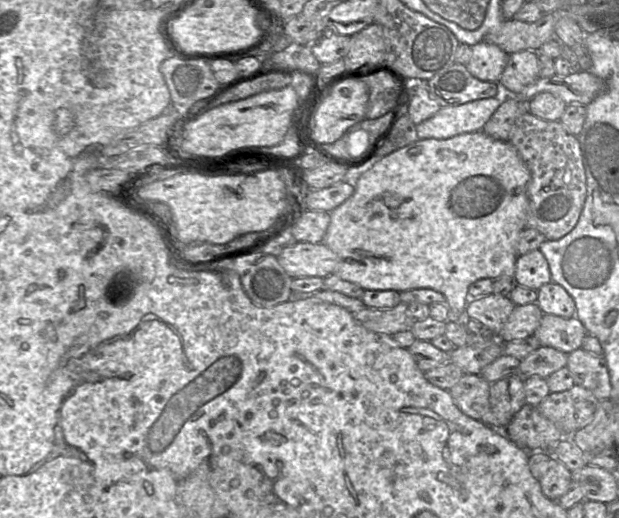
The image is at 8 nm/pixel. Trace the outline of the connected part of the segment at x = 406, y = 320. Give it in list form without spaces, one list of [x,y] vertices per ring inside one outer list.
[[[400,303],[393,308],[364,308],[352,313],[354,319],[366,329],[388,336],[412,328],[416,319],[408,309],[409,304]]]

